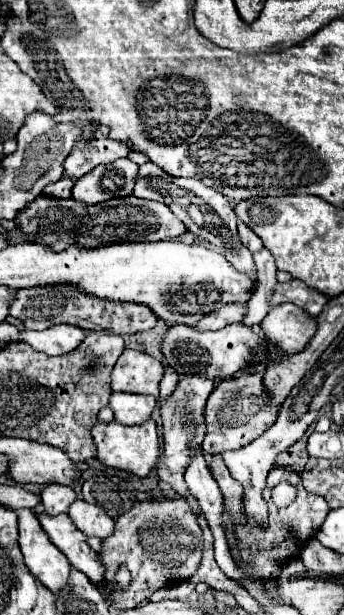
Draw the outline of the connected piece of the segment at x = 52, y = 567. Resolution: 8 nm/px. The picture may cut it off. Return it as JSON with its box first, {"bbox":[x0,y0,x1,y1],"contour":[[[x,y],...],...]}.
{"bbox":[17,509,71,593],"contour":[[[31,509],[17,511],[19,517],[19,549],[29,571],[53,593],[67,585],[71,563],[43,533],[37,515]]]}

